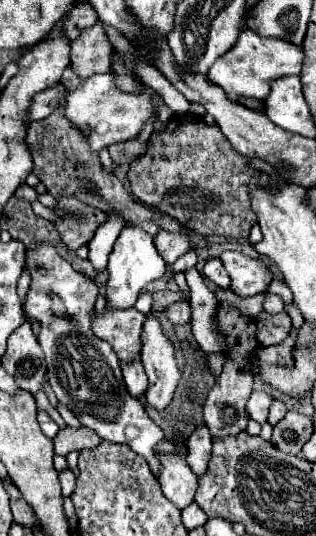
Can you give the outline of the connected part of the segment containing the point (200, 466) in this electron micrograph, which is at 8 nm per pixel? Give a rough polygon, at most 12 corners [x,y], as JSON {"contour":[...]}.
{"contour":[[206,424],[188,438],[188,464],[200,476],[206,472],[212,436]]}

